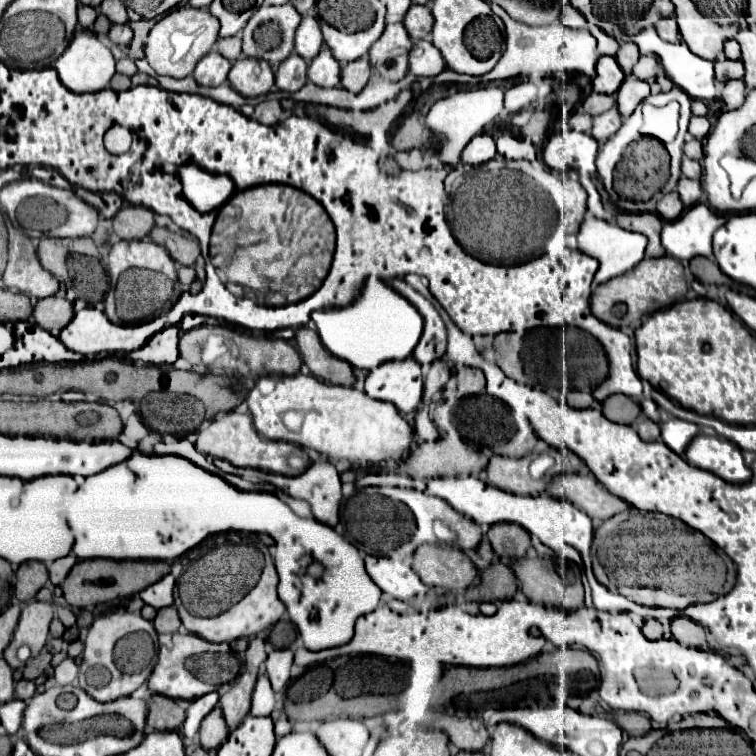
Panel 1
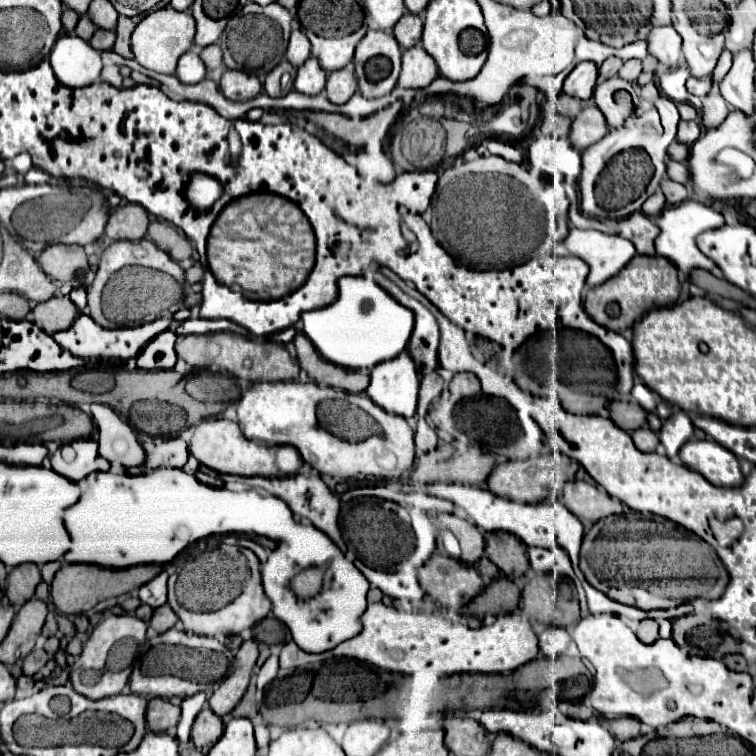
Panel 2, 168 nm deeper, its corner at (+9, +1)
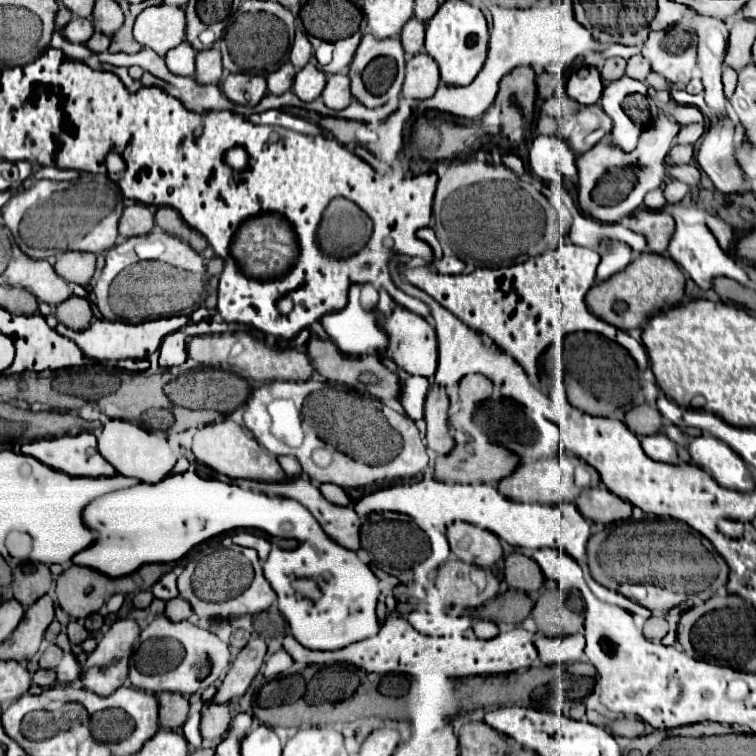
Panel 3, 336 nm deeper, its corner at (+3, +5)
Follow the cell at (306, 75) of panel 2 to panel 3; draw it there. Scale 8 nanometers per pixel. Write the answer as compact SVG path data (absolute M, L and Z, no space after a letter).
M308 62L294 78L292 92L302 100L302 102L312 102L316 100L326 86L326 76L318 70L316 62Z

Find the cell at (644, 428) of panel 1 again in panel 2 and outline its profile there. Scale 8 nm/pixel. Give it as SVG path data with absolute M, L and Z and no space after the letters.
M642 426L642 430L634 430L632 440L634 440L636 448L642 452L654 452L658 446L658 436L648 426Z

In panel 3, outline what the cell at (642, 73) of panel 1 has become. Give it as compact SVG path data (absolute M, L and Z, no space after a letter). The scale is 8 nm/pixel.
M632 56L628 60L628 66L626 66L626 76L628 78L634 78L634 80L646 80L646 76L650 74L650 62L644 58L644 56Z

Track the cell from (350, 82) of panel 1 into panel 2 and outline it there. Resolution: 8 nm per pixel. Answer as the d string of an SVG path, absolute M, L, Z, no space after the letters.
M348 68L334 70L334 74L328 74L326 94L330 102L344 104L356 92L356 88L358 88L358 82L354 78L354 72L350 72Z

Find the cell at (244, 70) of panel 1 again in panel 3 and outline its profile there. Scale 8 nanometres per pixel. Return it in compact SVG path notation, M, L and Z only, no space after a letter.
M230 74L222 84L224 96L242 106L256 106L266 96L266 80L250 74Z

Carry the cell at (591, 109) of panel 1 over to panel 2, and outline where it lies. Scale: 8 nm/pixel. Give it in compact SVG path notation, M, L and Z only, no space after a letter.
M562 94L556 108L558 108L560 114L570 116L570 118L576 118L580 114L580 110L582 110L582 100L580 98L574 98L574 96L568 96L568 94Z

